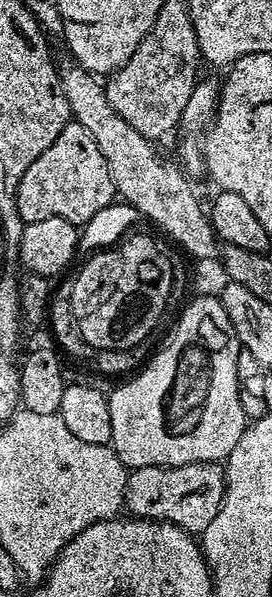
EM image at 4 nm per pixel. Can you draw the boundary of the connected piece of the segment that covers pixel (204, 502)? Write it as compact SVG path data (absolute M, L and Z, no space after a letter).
M212 462L130 470L126 476L124 506L133 517L149 518L152 522L171 522L187 534L198 536L204 528L208 528L212 516L216 516L225 483L223 467Z

